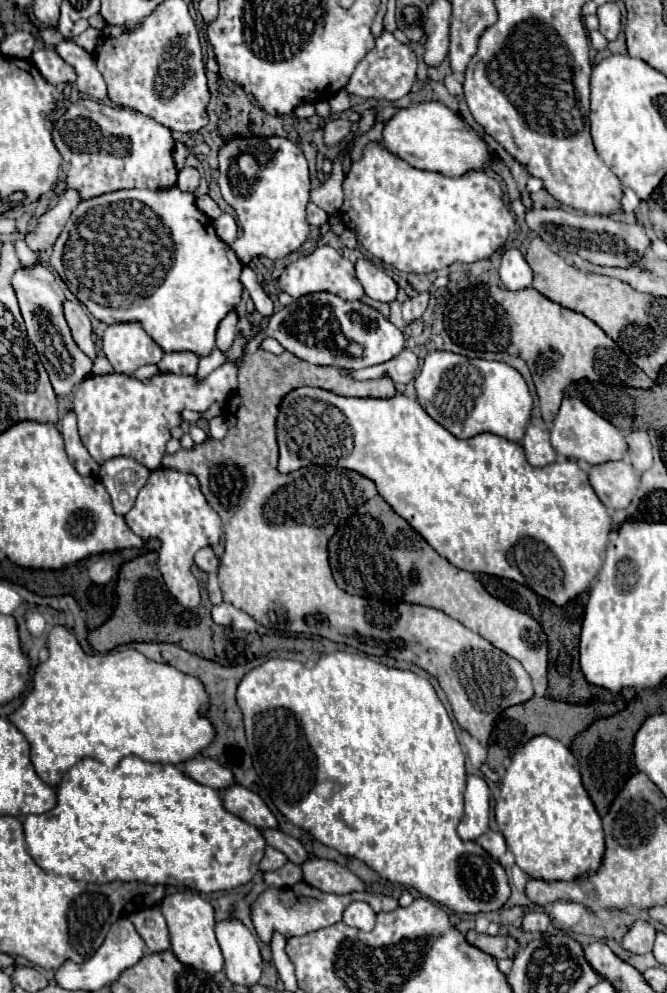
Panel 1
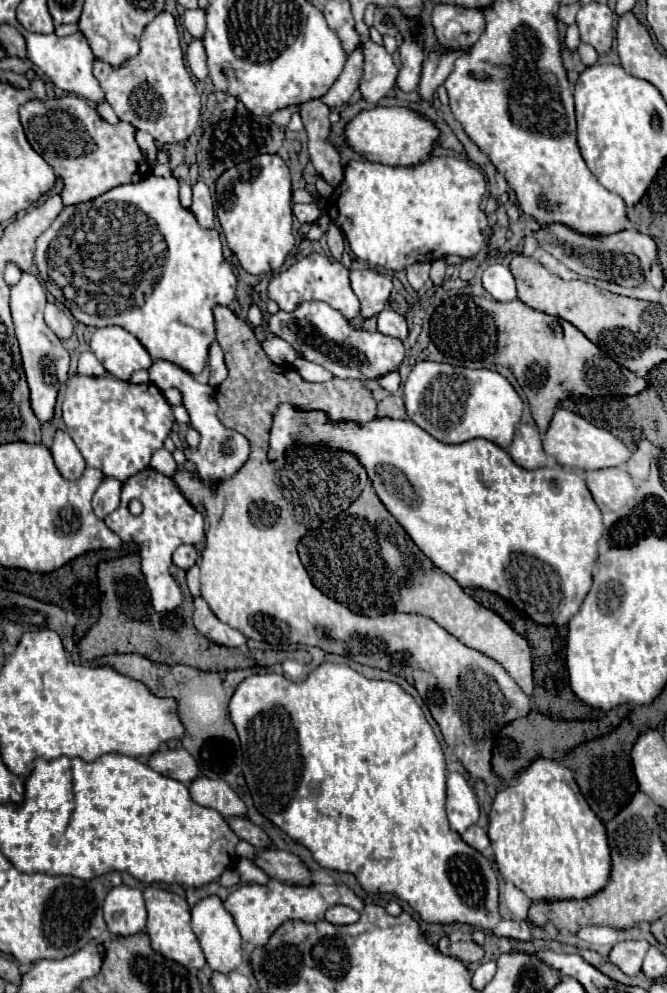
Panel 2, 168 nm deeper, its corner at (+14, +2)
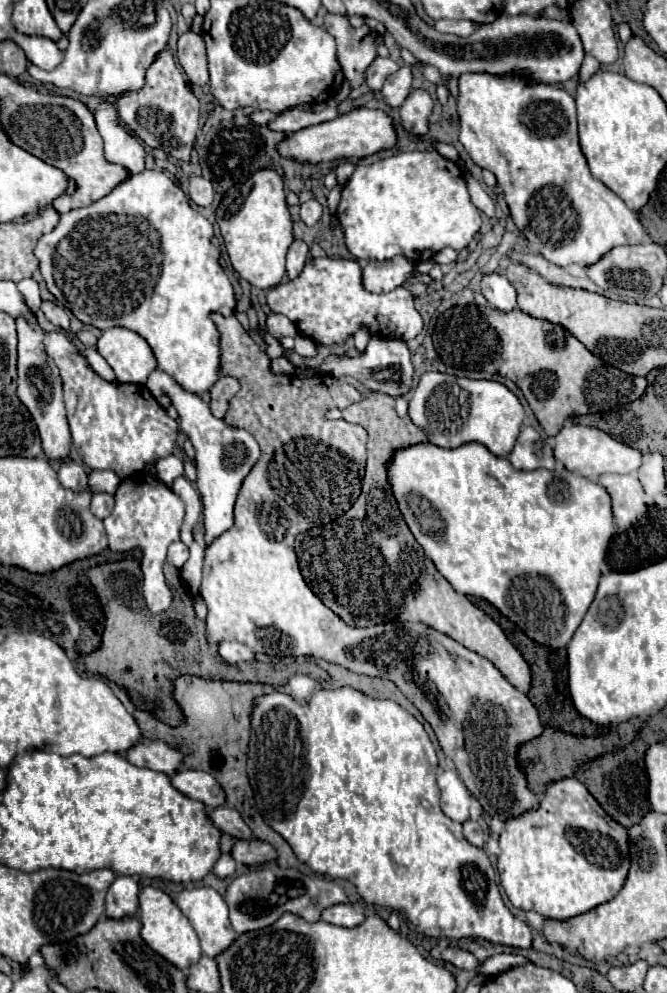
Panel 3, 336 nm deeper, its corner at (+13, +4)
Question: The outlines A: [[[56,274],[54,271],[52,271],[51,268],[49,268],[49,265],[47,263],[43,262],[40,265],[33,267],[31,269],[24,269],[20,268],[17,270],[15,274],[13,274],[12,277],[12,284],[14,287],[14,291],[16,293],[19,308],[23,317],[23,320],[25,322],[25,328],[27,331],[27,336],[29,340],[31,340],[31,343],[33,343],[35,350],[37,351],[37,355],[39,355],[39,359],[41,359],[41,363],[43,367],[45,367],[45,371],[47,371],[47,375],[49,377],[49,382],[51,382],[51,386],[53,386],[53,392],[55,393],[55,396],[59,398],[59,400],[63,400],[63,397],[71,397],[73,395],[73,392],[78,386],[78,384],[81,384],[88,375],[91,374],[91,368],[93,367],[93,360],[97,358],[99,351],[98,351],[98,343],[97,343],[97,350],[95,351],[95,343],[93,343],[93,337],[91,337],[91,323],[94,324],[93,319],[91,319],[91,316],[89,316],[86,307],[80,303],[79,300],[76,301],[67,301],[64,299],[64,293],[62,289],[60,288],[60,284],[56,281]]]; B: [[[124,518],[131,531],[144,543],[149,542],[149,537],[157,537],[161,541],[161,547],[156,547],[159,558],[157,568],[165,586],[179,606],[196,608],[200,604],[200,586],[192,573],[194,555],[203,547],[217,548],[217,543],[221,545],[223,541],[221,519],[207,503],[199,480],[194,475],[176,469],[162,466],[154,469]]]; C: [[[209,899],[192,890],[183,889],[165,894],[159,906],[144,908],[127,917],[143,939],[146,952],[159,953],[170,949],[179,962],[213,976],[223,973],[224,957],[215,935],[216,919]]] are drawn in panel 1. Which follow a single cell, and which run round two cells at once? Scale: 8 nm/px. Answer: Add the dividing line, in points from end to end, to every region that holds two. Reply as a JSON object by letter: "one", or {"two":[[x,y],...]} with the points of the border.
{"A":{"two":[[64,299],[62,314],[70,330],[72,340],[92,360]]},"B":"one","C":{"two":[[158,906],[166,922],[170,948]]}}

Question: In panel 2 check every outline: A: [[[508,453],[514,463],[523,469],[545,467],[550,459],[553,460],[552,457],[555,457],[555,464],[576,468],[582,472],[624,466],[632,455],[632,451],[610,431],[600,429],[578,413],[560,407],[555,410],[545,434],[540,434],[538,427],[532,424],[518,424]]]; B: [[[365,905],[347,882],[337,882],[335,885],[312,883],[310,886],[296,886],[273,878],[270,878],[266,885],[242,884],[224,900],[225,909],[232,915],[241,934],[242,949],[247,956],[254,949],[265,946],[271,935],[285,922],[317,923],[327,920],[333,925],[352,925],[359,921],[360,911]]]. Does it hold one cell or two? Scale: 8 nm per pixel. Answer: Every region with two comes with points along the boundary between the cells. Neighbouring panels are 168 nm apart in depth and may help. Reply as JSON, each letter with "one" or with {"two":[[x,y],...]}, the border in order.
{"A":{"two":[[542,434],[541,446],[549,459]]},"B":{"two":[[359,912],[346,904],[334,904],[323,915],[324,919]]}}

